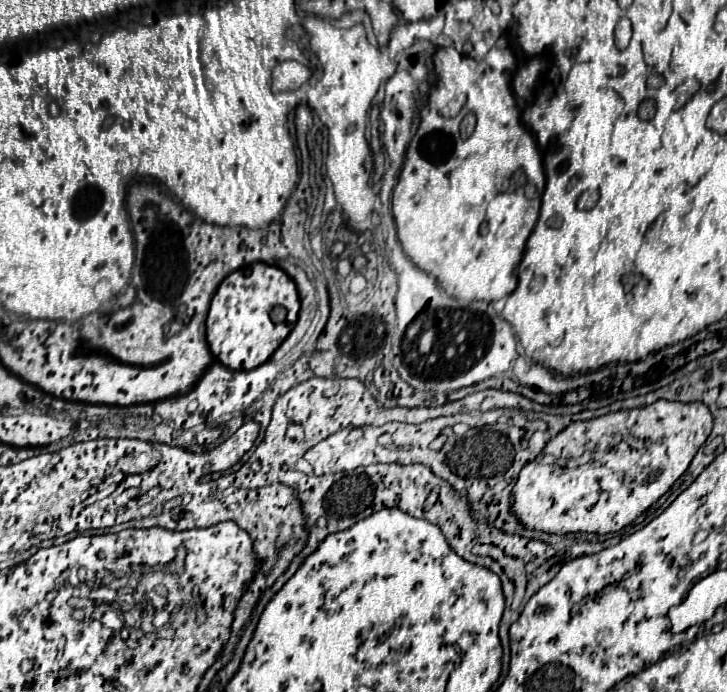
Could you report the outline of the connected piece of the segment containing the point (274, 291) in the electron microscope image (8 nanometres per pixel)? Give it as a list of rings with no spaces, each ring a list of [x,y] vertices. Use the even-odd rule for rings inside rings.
[[[263,262],[243,266],[231,272],[217,288],[211,300],[209,316],[207,316],[207,342],[211,354],[221,364],[233,370],[251,370],[269,360],[269,356],[281,346],[281,342],[289,336],[293,324],[299,314],[299,296],[295,282],[277,266],[269,266]],[[275,306],[283,306],[287,310],[287,318],[283,322],[271,320],[271,310]]]

